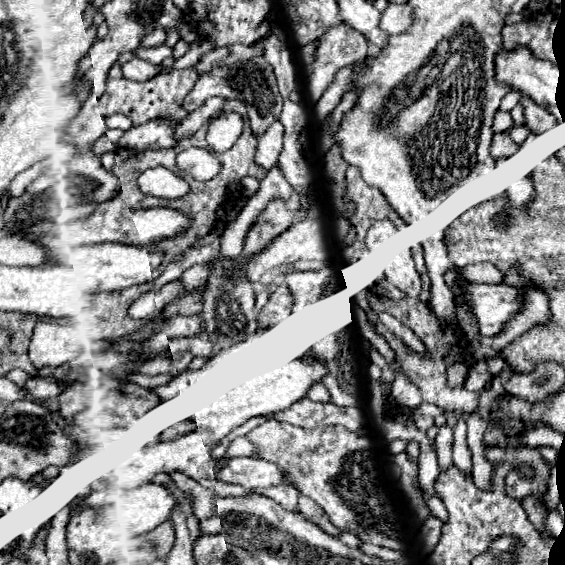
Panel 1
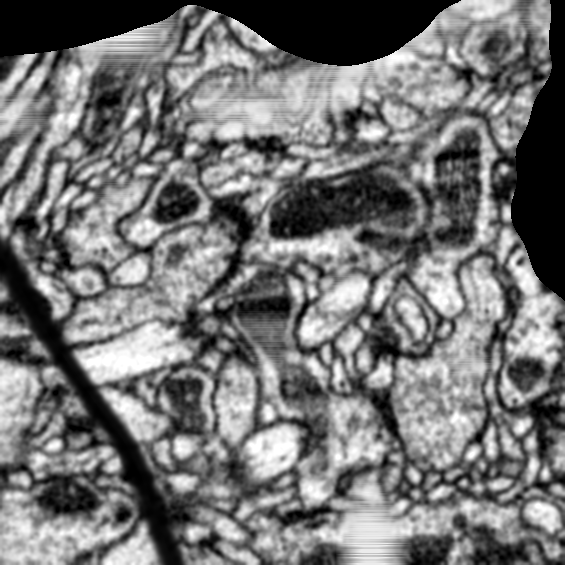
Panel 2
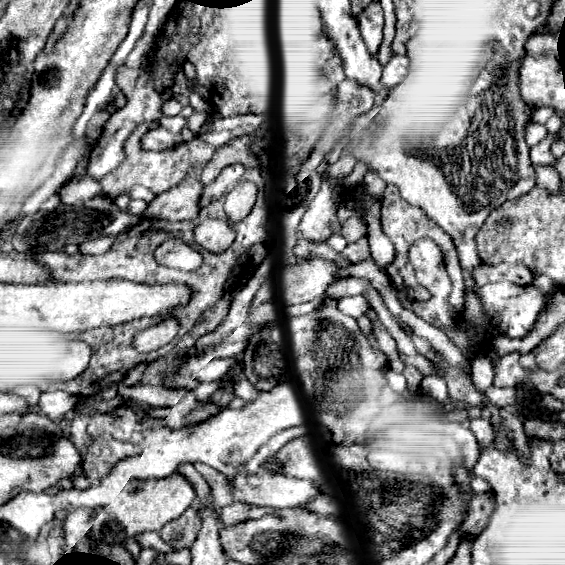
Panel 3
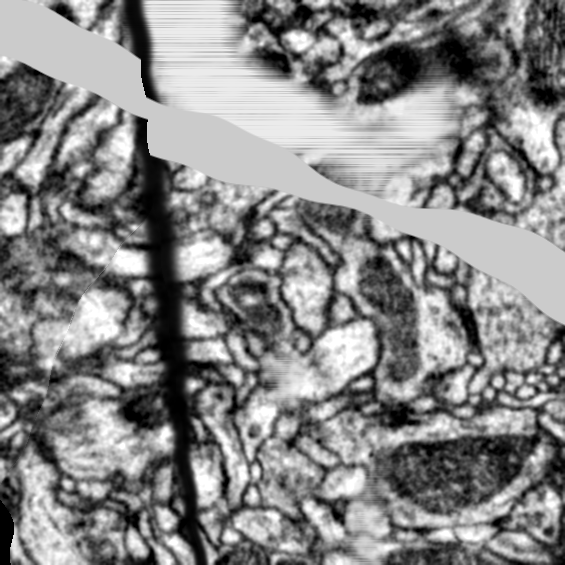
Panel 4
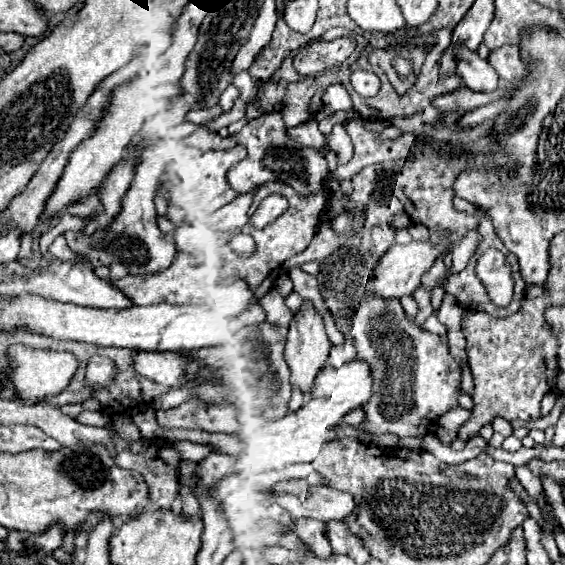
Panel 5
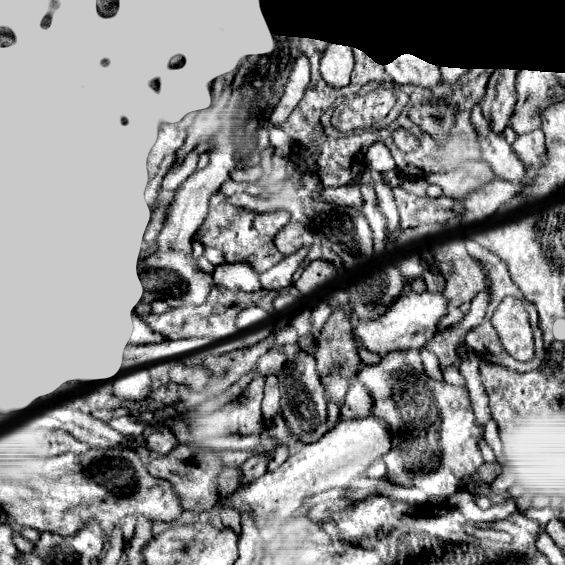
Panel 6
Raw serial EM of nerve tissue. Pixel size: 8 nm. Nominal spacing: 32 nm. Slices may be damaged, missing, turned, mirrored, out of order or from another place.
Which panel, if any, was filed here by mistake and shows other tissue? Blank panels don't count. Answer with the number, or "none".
none

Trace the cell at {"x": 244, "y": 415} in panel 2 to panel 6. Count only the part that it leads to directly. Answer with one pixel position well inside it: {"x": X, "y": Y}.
{"x": 335, "y": 352}

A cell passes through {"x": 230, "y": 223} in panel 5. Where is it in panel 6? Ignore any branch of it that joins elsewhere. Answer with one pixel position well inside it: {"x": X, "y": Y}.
{"x": 280, "y": 276}

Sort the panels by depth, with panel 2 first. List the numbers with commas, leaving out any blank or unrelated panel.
2, 4, 5, 6, 1, 3

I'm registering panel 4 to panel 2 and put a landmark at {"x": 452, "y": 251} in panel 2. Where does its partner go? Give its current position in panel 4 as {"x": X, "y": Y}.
{"x": 547, "y": 102}

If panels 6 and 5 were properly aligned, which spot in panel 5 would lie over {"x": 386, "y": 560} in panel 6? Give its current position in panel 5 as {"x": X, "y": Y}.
{"x": 357, "y": 502}

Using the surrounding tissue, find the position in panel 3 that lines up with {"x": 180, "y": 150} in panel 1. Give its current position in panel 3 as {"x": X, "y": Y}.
{"x": 198, "y": 222}

